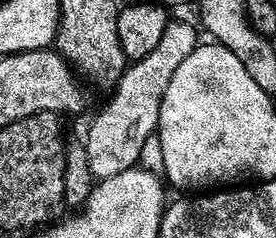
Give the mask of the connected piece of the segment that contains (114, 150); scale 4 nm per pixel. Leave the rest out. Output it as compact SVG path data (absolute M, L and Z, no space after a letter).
M171 20L160 45L147 58L133 62L127 68L122 81L113 90L114 98L103 107L102 114L90 125L90 134L84 138L95 178L115 177L141 162L144 145L157 134L164 95L176 71L180 71L180 63L198 50L199 30L195 29L186 21Z

